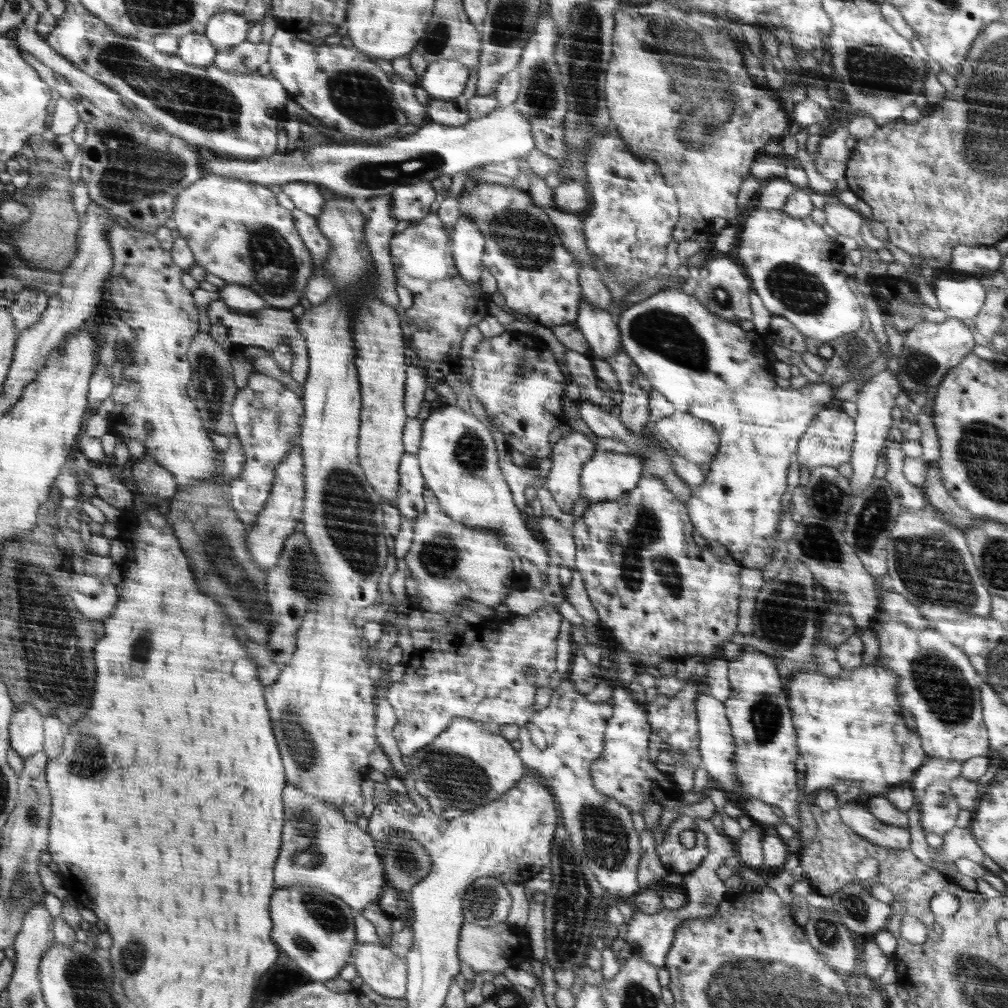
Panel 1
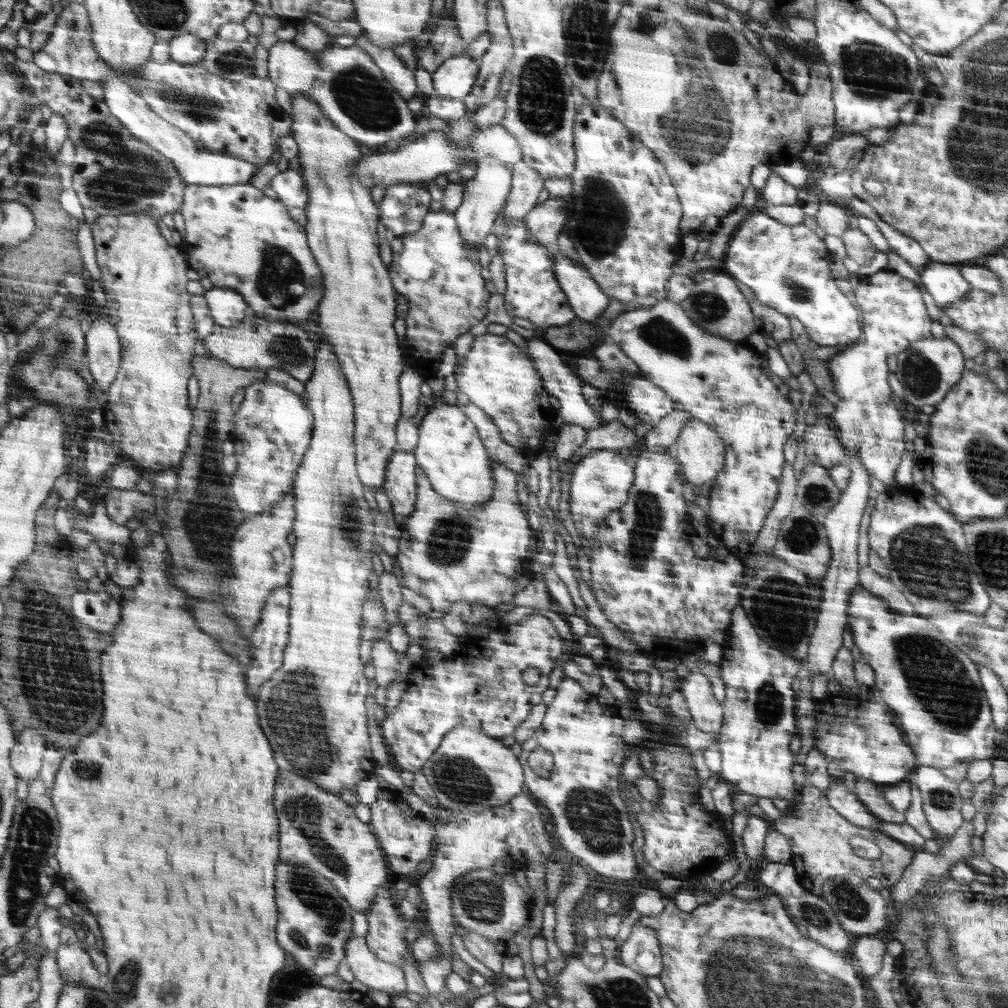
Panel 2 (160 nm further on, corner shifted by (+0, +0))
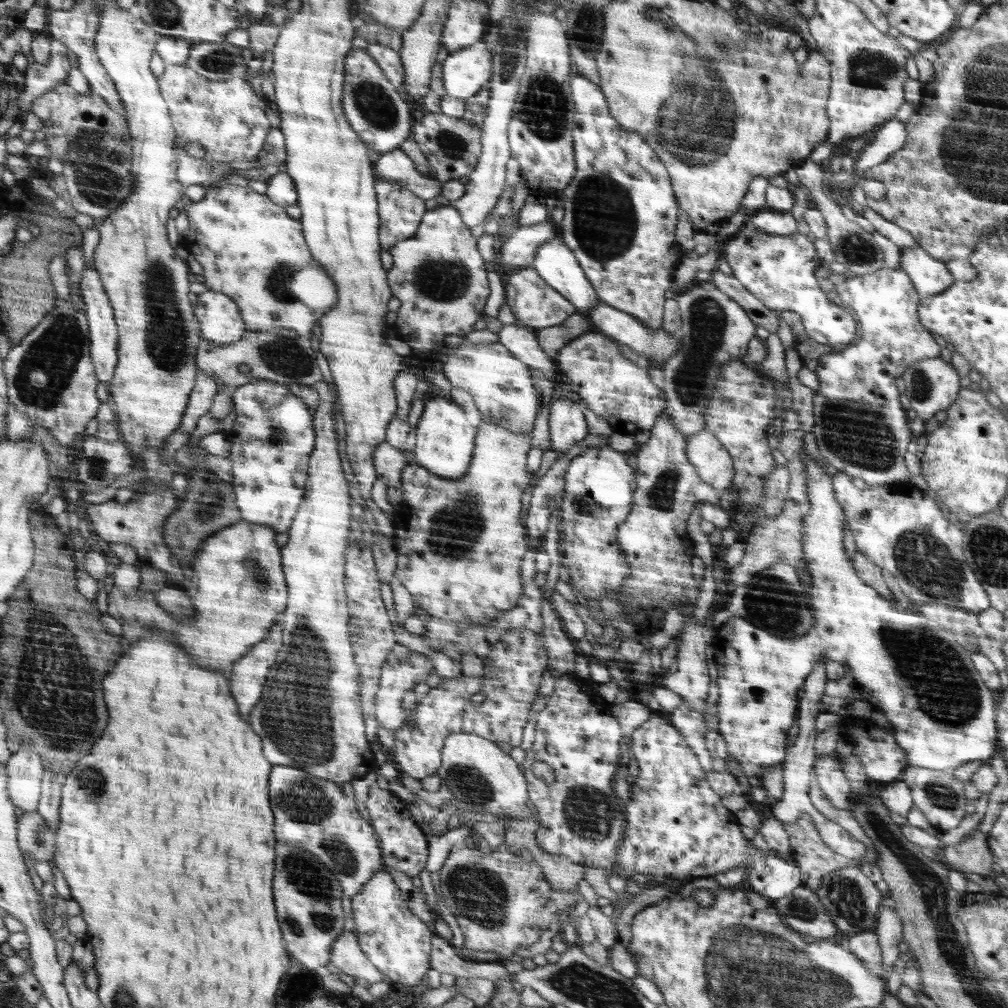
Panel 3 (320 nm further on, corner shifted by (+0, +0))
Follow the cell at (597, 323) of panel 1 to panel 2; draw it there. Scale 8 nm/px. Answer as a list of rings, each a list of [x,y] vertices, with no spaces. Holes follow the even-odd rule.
[[[556,251],[555,267],[552,268],[560,289],[567,294],[567,300],[575,311],[575,316],[594,322],[609,305],[610,298],[600,291],[598,284],[585,271],[576,266],[568,256]]]

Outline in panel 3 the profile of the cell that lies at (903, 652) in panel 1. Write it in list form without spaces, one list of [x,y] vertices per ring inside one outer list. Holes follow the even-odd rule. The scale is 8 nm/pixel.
[[[814,461],[803,463],[807,472],[807,500],[810,502],[810,506],[805,507],[807,514],[803,516],[803,555],[812,580],[811,610],[815,621],[801,637],[796,638],[771,635],[739,616],[733,616],[729,622],[716,628],[710,661],[718,683],[719,698],[713,714],[718,717],[718,730],[724,738],[726,752],[736,758],[747,778],[752,775],[763,778],[767,768],[784,764],[788,752],[788,728],[794,722],[796,708],[799,708],[796,692],[807,680],[804,676],[810,675],[821,660],[835,660],[850,668],[862,701],[874,708],[886,708],[880,712],[894,728],[900,748],[908,752],[910,767],[949,772],[970,760],[988,762],[998,746],[996,700],[975,669],[971,652],[956,642],[953,632],[942,628],[936,621],[930,622],[921,612],[908,612],[910,609],[894,606],[858,576],[843,543],[846,514],[835,496],[832,477]]]

